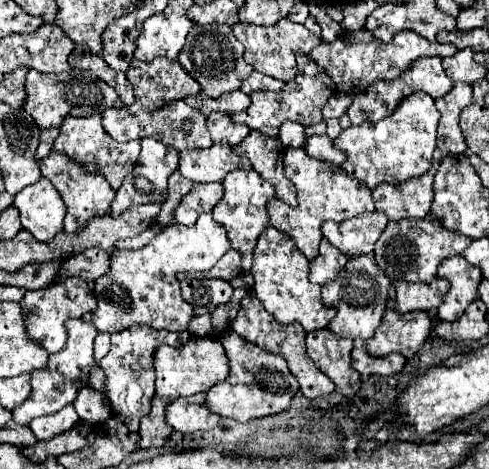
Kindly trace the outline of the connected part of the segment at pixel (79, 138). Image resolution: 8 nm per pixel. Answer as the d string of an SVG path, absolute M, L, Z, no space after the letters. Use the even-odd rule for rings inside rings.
M93 113L91 117L67 117L61 125L61 133L55 139L53 145L55 151L65 151L65 155L73 157L73 161L79 161L87 171L97 171L105 175L105 179L119 189L125 175L133 171L135 161L139 157L139 141L129 143L117 143L115 139L109 139L107 131L101 125L101 113Z

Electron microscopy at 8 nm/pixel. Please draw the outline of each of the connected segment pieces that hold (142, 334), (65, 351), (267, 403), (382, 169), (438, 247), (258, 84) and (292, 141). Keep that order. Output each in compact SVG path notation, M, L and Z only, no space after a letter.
M131 325L125 331L111 335L111 349L101 359L99 367L105 373L105 385L107 385L107 397L113 405L113 415L121 419L129 427L129 431L139 429L139 419L151 411L151 399L155 393L155 369L153 369L153 355L159 345L167 344L180 347L191 339L188 331L169 332L153 329L149 325Z
M69 319L65 323L65 329L67 329L67 343L65 343L65 347L59 353L49 357L47 367L37 369L37 371L31 373L33 391L31 391L27 401L23 401L21 405L17 405L13 409L13 421L15 423L29 425L31 419L35 419L35 417L57 413L65 405L73 403L73 399L77 397L77 391L81 387L87 387L89 371L95 365L95 359L93 359L93 339L97 335L97 329L93 327L93 323L85 323L81 319Z
M227 331L221 335L221 343L229 357L229 375L225 381L213 385L207 391L209 409L221 417L235 419L239 423L247 423L255 417L267 417L289 409L291 399L299 391L299 383L287 367L287 361L281 355L269 353L235 331Z
M419 91L405 97L397 105L393 115L377 123L365 121L361 125L351 125L349 129L341 131L341 135L333 141L333 145L335 149L347 155L345 163L341 165L343 171L353 179L361 179L369 189L375 189L381 183L391 183L391 185L405 183L429 171L435 151L437 123L439 115L435 101L423 91Z
M429 213L423 221L421 219L401 219L389 221L383 235L375 243L375 259L377 265L389 275L389 279L405 279L405 281L421 281L429 283L437 275L437 267L449 255L463 253L463 249L471 243L469 237L449 231L443 223Z
M253 71L253 73L245 79L245 83L241 85L241 91L247 93L247 95L253 93L253 91L281 91L283 85L285 85L283 81L277 81L277 79L271 79L271 77L267 77L267 75L259 73L259 71Z
M281 125L281 133L279 133L281 143L285 143L285 147L303 147L305 143L305 127L303 125Z

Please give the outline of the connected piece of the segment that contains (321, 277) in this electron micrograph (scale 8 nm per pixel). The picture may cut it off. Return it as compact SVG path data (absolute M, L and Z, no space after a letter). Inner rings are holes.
M321 239L321 249L315 259L309 261L309 281L315 285L325 285L341 267L345 267L347 255L333 247L327 239Z

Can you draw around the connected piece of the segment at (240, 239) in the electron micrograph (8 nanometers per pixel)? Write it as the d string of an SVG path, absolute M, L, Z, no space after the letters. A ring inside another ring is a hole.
M235 169L235 171L227 173L223 179L223 187L225 187L225 195L223 195L221 203L213 209L213 219L225 227L231 247L235 251L239 251L243 257L241 259L243 271L249 273L251 263L253 263L253 247L257 243L257 235L261 235L261 231L269 225L269 215L267 215L265 205L275 195L275 189L255 169L249 169L249 171Z

